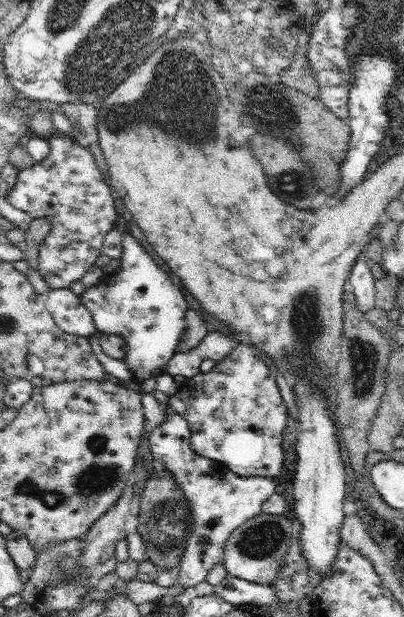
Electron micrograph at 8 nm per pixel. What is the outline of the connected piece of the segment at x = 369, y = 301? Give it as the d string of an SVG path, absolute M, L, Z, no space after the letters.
M362 256L352 266L348 283L352 284L356 306L364 312L375 306L375 279Z

